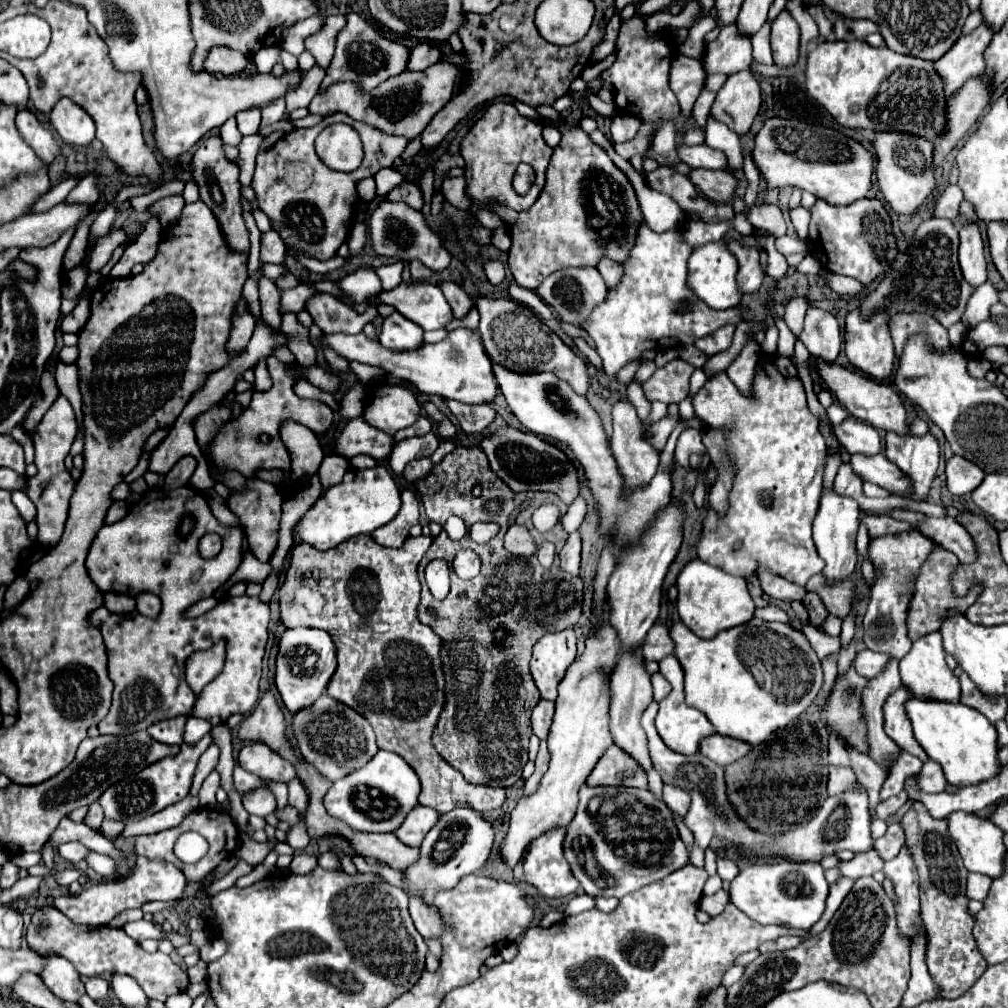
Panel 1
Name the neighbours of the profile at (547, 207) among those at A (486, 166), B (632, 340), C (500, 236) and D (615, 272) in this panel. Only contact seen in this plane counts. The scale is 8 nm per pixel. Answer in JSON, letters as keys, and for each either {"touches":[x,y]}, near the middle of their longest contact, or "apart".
{"A":{"touches":[537,196]},"B":{"touches":[633,243]},"C":{"touches":[509,237]},"D":{"touches":[610,260]}}

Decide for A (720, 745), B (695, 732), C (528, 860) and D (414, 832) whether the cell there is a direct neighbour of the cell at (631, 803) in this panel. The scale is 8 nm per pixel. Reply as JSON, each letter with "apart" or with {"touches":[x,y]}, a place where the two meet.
{"A":"apart","B":"apart","C":{"touches":[568,861]},"D":"apart"}

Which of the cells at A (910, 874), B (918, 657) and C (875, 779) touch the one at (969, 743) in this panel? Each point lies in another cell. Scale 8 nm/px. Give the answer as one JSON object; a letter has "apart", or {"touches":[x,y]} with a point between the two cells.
{"A":"apart","B":{"touches":[934,700]},"C":"apart"}

